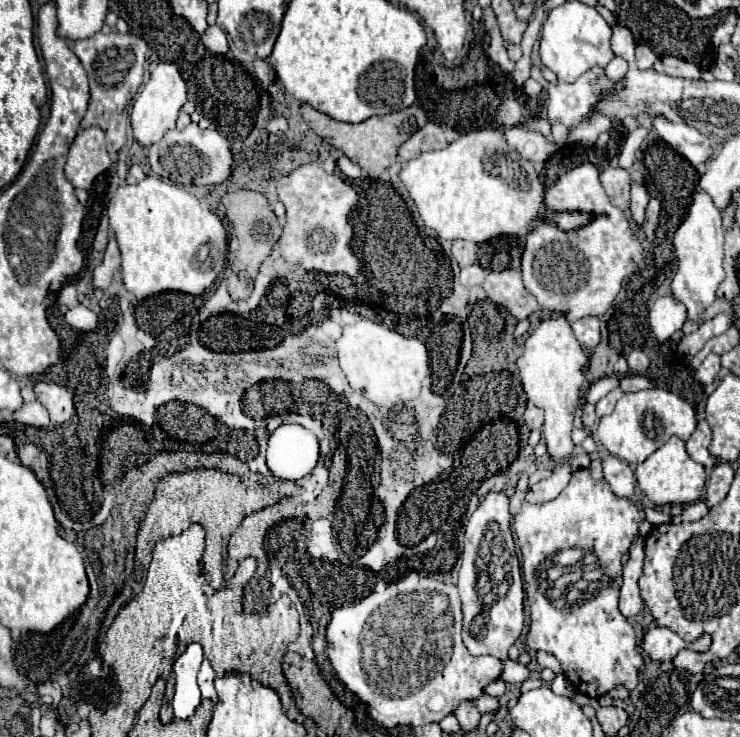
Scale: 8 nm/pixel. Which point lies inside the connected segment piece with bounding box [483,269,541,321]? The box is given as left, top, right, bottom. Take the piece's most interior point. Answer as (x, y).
(505, 288)

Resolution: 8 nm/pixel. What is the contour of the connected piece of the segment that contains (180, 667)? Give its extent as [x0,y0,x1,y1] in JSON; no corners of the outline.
[171,643,203,719]

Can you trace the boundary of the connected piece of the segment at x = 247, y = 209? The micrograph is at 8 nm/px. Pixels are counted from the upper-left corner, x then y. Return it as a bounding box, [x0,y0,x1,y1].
[223,189,281,279]

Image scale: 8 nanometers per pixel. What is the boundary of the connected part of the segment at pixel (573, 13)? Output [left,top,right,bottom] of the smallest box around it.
[541,1,613,83]

